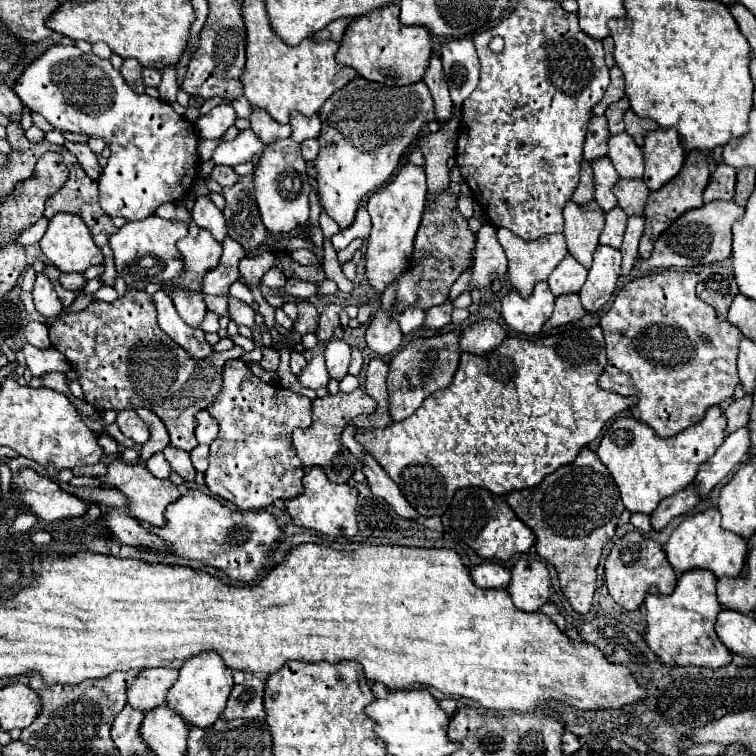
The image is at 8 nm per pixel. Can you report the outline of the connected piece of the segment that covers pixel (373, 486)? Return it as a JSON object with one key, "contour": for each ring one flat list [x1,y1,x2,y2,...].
{"contour":[[366,454,364,458,362,458,362,464,360,464,360,470,364,472,364,476,366,476,366,480,368,480,368,484,370,484,370,490,376,494,376,496,380,496,380,498,384,498,402,518,416,518,418,514,416,514,416,510,408,504,408,500,402,496,402,492,398,490,398,486,390,480,390,476,382,470,382,466,378,466,378,462,370,456,370,454]]}

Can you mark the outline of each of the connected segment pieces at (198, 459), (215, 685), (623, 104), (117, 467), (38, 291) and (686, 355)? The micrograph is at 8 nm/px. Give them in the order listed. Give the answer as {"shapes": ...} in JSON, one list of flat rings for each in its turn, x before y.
{"shapes":[[[196,446,190,452,190,458,192,458,194,468,200,470,200,472,204,472,208,468,208,446]],[[214,650,202,652,198,656,192,656,190,660,184,662,180,668,180,676,174,682,174,686,168,690,166,704,176,710,188,724,200,726,200,728,210,728,226,708,230,690,234,686,232,680,232,670,224,664,222,656]],[[620,98,620,102,614,102,606,108,604,116,608,118,608,128,610,128,610,134,620,134,624,132,624,122,622,122,622,116,624,112,630,108,628,104,628,98]],[[114,460,108,466,108,472,100,478,104,484,110,484,118,490,122,490,128,500,130,500,130,514,134,514,134,518,138,518,140,522,148,522,152,526,164,526,164,510,170,502,174,502,178,496,182,496,180,488,170,480,160,480,154,478,144,464,124,464,122,460]],[[40,272,40,274,36,276,32,294,34,294,36,310,38,310,42,316,48,318,48,316,58,316,58,314,60,314,62,304,60,304,58,296,56,296,56,290,54,290,52,280,50,280,44,272]],[[676,270,634,278,616,294,612,308,600,318,608,364,598,378,598,384,600,388,612,390,622,396,636,396,638,402,632,408,632,416,654,428,660,438,676,436,688,426,698,424,706,408,722,404,734,394,734,388,738,384,736,354,742,332,736,326,730,326,728,320,718,318,718,314,714,314,714,308,710,308,696,296,696,282,696,272]]]}

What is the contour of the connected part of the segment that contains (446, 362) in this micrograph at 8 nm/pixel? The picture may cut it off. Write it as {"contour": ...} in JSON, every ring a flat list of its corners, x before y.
{"contour":[[458,330,428,338,416,338,392,356,388,372,388,398,390,398,390,416,394,422,400,422,410,414,414,414,422,406,426,396,450,386,454,372,460,364,458,340,460,340]]}

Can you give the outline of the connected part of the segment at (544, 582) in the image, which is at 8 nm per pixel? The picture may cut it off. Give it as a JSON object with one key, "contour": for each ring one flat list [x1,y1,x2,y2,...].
{"contour":[[518,560,512,568,508,592,518,610,538,612,550,598,550,572,540,560]]}

